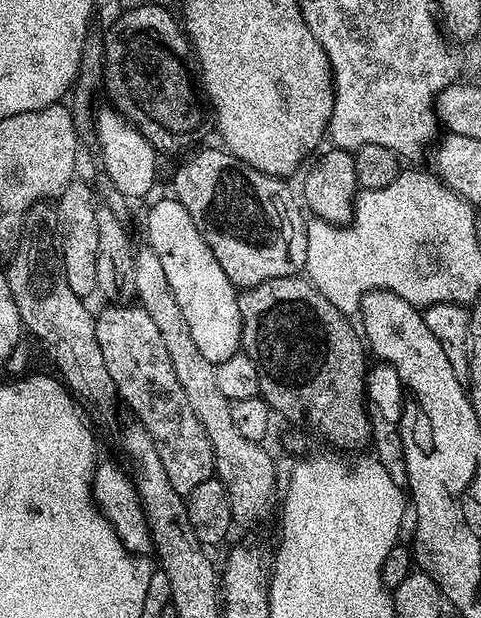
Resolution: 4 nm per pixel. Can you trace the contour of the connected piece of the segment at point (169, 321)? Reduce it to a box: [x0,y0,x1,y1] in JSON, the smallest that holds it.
[133,245,277,524]

